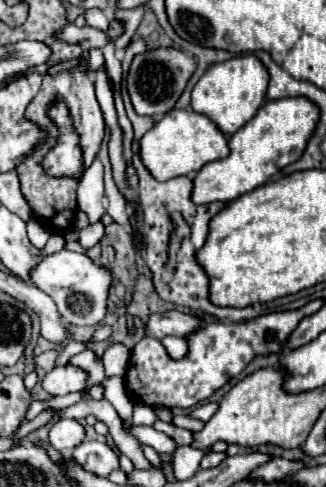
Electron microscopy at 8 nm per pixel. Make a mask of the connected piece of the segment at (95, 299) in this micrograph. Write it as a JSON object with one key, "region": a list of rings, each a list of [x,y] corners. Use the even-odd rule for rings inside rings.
{"region":[[[61,250],[57,254],[45,256],[41,264],[33,270],[31,280],[37,288],[53,298],[61,318],[75,326],[95,326],[107,314],[107,298],[113,284],[113,274],[109,268],[93,262],[87,254],[77,254]]]}

